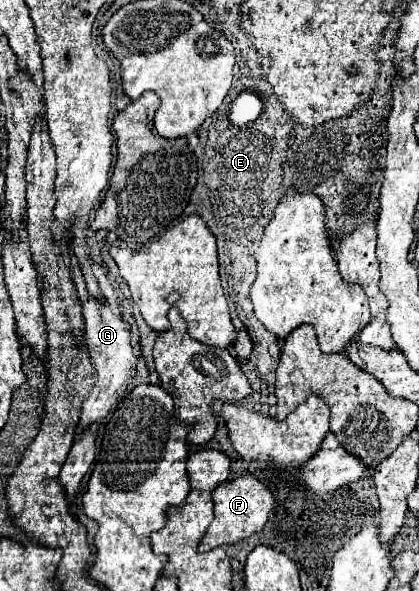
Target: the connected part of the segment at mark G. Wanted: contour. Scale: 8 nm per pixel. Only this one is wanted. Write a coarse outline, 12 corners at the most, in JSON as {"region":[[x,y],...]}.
{"region":[[73,277],[97,381],[79,427],[101,423],[135,375],[129,323]]}

